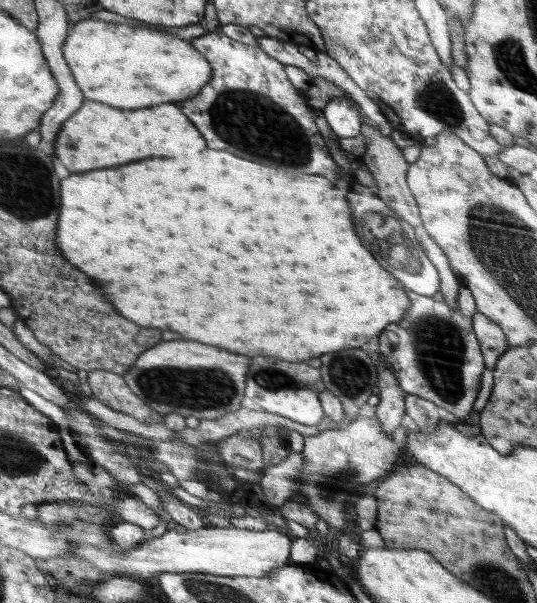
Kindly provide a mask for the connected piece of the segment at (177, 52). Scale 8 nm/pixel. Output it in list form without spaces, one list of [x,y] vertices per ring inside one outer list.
[[[90,17],[70,27],[62,52],[68,68],[88,100],[134,110],[192,98],[212,79],[214,68],[190,40],[150,28],[130,28]]]

